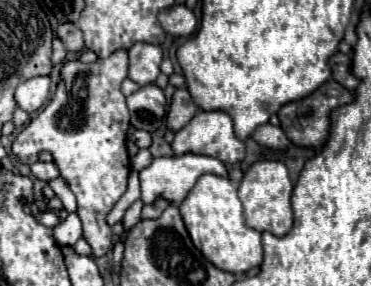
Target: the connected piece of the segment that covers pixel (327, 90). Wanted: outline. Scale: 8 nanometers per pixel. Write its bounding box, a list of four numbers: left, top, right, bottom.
[278,81,354,147]

